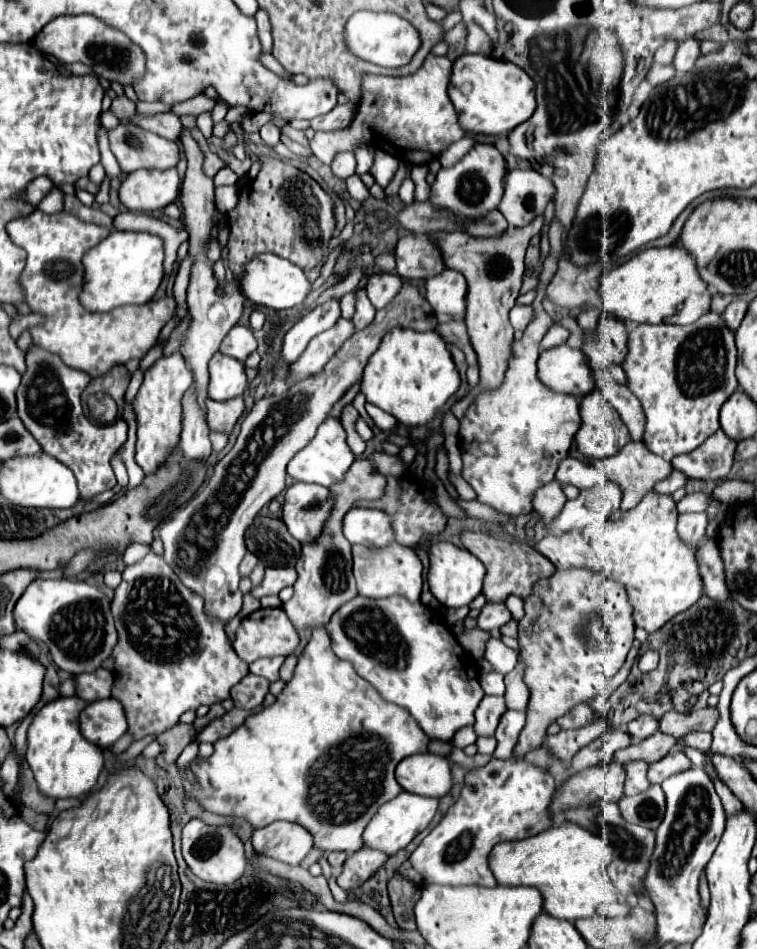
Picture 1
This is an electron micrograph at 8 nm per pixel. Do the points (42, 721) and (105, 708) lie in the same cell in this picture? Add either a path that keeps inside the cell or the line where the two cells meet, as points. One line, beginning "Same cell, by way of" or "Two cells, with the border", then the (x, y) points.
Two cells, with the border (87, 703), (78, 717), (78, 725), (81, 729), (82, 737), (85, 737), (90, 743), (94, 743), (94, 745), (97, 745), (102, 750)

